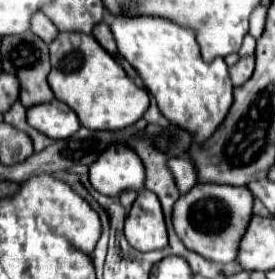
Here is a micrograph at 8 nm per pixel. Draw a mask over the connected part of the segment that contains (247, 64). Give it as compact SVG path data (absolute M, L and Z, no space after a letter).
M241 57L239 63L229 69L229 75L235 87L243 85L253 75L253 65L255 65L255 57Z

